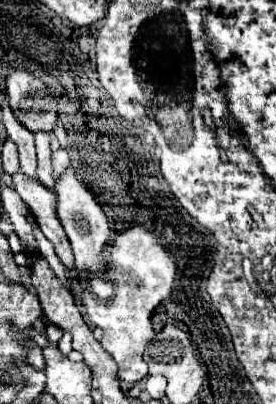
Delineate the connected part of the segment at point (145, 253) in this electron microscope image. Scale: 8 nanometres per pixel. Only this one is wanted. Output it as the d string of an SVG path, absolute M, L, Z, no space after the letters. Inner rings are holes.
M133 225L127 231L119 233L109 259L109 279L117 285L115 297L109 301L97 301L87 289L83 289L83 301L89 315L89 321L95 327L103 329L101 345L119 365L119 379L127 383L137 383L147 377L147 363L143 361L143 351L147 343L153 339L155 331L151 325L151 315L165 297L171 295L171 283L177 277L179 259L173 251L165 249L155 235L151 235L143 225ZM151 305L151 307L143 307Z

